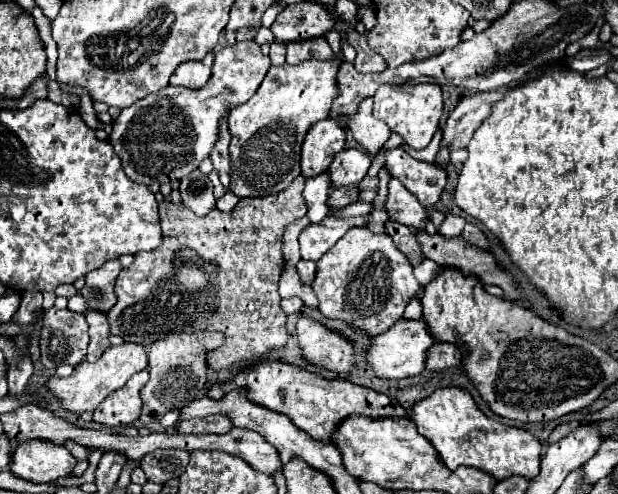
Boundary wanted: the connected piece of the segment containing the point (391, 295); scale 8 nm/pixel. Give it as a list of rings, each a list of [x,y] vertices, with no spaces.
[[[350,229],[316,263],[312,289],[324,317],[342,319],[354,329],[374,337],[402,319],[406,305],[418,295],[420,283],[412,275],[412,265],[398,251],[390,235],[372,233],[370,229]]]

